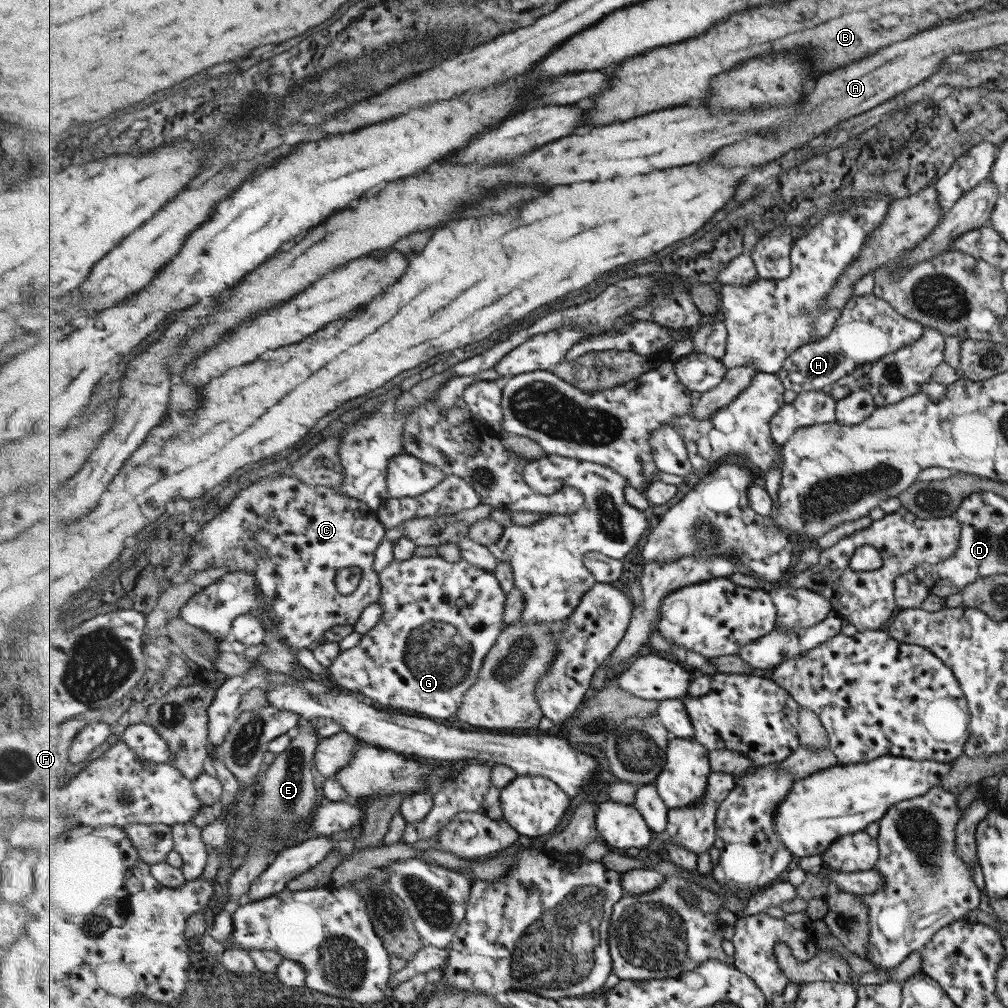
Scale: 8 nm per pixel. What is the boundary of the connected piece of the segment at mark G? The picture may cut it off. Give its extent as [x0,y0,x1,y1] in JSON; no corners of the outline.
[328,556,508,719]

